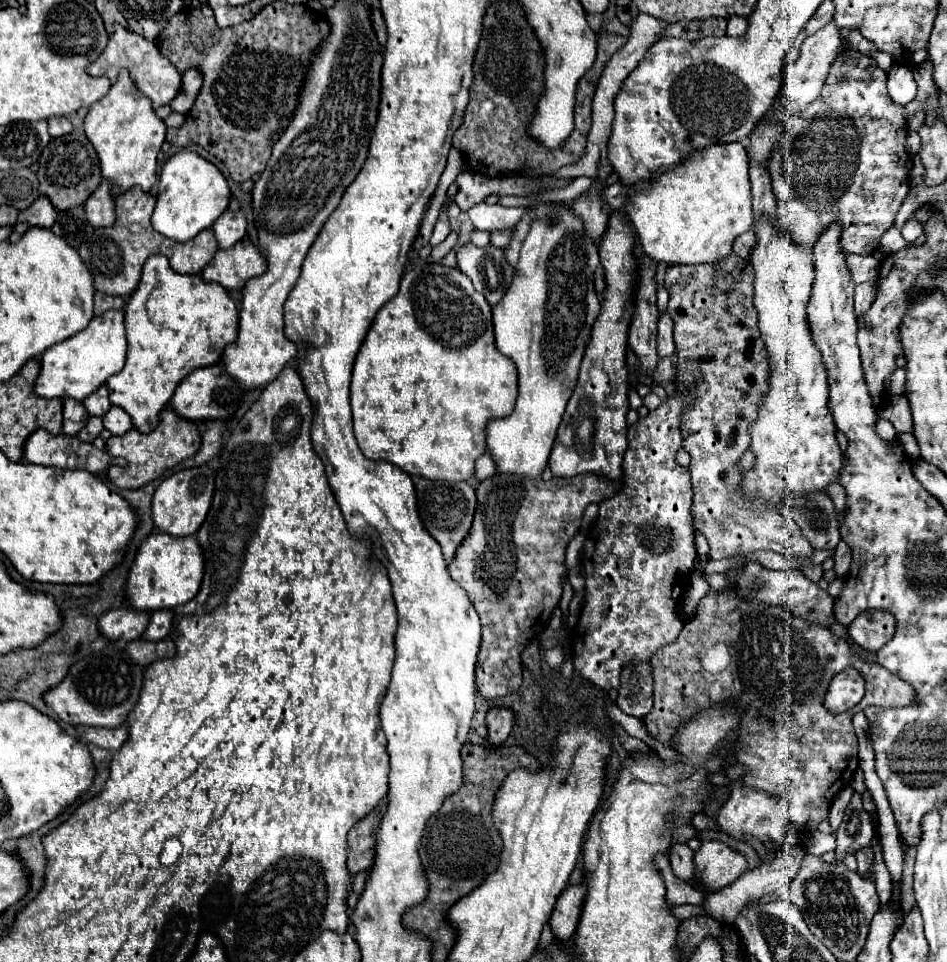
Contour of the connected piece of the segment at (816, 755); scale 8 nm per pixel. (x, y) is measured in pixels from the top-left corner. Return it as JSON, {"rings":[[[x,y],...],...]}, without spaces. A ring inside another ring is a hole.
{"rings":[[[729,586],[723,588],[721,592],[707,592],[699,600],[695,616],[685,622],[675,642],[655,652],[655,656],[651,658],[651,666],[655,678],[655,706],[651,714],[643,718],[643,724],[651,732],[651,736],[663,742],[665,746],[669,746],[677,726],[681,726],[693,714],[697,714],[699,708],[725,700],[741,704],[743,718],[741,718],[741,732],[737,740],[737,752],[729,756],[729,764],[741,762],[749,768],[749,772],[741,778],[745,786],[765,790],[771,794],[781,794],[781,800],[789,808],[787,810],[789,820],[797,826],[797,832],[803,830],[803,836],[807,836],[809,830],[817,828],[819,822],[829,816],[829,808],[835,794],[853,780],[853,774],[859,768],[853,716],[859,710],[865,710],[867,706],[897,708],[897,706],[913,706],[917,702],[915,698],[917,694],[911,688],[911,684],[901,680],[897,674],[891,674],[883,666],[867,664],[859,656],[851,654],[847,642],[835,636],[829,628],[821,624],[809,624],[797,618],[795,614],[791,614],[783,606],[769,606],[769,604],[763,606],[763,602],[739,598],[735,590]],[[719,644],[727,646],[731,662],[719,672],[709,672],[703,666],[705,654],[711,646],[717,652]],[[847,666],[863,674],[863,680],[867,682],[867,694],[857,706],[853,706],[845,714],[835,716],[827,712],[827,708],[823,706],[823,694],[827,692],[831,678],[841,670],[845,670]]]}

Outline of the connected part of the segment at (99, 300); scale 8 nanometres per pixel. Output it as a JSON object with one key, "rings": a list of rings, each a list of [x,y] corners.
{"rings":[[[95,292],[95,314],[103,314],[111,308],[123,308],[125,300],[121,296],[111,296],[103,292]]]}

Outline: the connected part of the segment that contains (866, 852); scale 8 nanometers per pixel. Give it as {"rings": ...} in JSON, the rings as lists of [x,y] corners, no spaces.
{"rings":[[[867,846],[867,848],[861,848],[861,850],[855,852],[855,858],[857,858],[857,866],[859,866],[857,870],[859,870],[859,874],[871,878],[869,866],[871,866],[871,862],[873,862],[873,850],[871,850],[869,846]]]}

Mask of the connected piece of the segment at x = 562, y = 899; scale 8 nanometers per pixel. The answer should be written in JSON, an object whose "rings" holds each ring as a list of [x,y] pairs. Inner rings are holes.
{"rings":[[[575,884],[575,886],[567,886],[565,892],[557,900],[549,926],[553,930],[553,936],[563,944],[567,944],[571,940],[571,936],[575,934],[583,898],[585,898],[585,886]]]}

